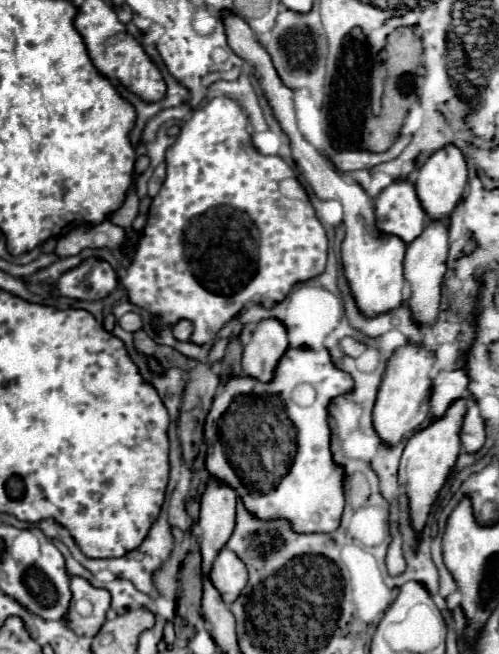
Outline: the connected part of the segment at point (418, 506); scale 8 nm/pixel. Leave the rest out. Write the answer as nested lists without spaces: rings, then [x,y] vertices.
[[[455,399],[443,417],[439,417],[437,421],[431,421],[427,427],[419,427],[411,433],[411,437],[405,443],[403,455],[401,455],[401,465],[399,465],[399,483],[405,487],[407,495],[409,495],[409,507],[411,507],[411,519],[417,531],[421,531],[425,527],[427,515],[431,511],[433,501],[437,499],[439,489],[445,485],[447,475],[451,473],[457,455],[461,451],[461,439],[459,439],[459,431],[461,431],[461,423],[465,417],[465,407],[467,399]]]

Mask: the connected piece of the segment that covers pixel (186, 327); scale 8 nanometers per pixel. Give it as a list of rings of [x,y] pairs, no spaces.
[[[183,319],[177,325],[173,325],[173,337],[177,341],[189,341],[189,337],[191,337],[191,323]]]

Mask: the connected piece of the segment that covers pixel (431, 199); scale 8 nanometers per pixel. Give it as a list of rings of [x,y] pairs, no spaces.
[[[445,145],[443,149],[429,155],[425,163],[417,167],[415,185],[417,185],[417,195],[421,197],[421,205],[425,205],[427,215],[433,219],[437,217],[449,219],[455,205],[461,201],[463,189],[467,185],[467,165],[465,165],[463,153],[455,145]]]

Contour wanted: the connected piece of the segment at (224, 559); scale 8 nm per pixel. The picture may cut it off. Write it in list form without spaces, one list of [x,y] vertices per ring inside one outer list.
[[[227,547],[221,549],[211,569],[211,581],[219,589],[223,601],[233,603],[247,585],[247,579],[247,567],[237,557],[237,553],[233,553]]]

